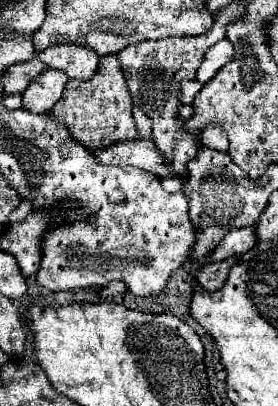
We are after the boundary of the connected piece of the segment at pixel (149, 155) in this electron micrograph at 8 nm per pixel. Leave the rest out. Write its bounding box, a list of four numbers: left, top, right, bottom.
[90,139,170,177]

